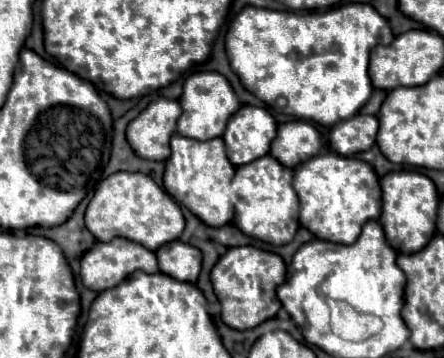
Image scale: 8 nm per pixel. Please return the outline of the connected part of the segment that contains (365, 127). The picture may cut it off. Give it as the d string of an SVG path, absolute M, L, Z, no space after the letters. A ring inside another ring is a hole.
M355 115L339 121L329 131L329 145L339 155L355 155L367 151L375 143L379 121L373 115Z

